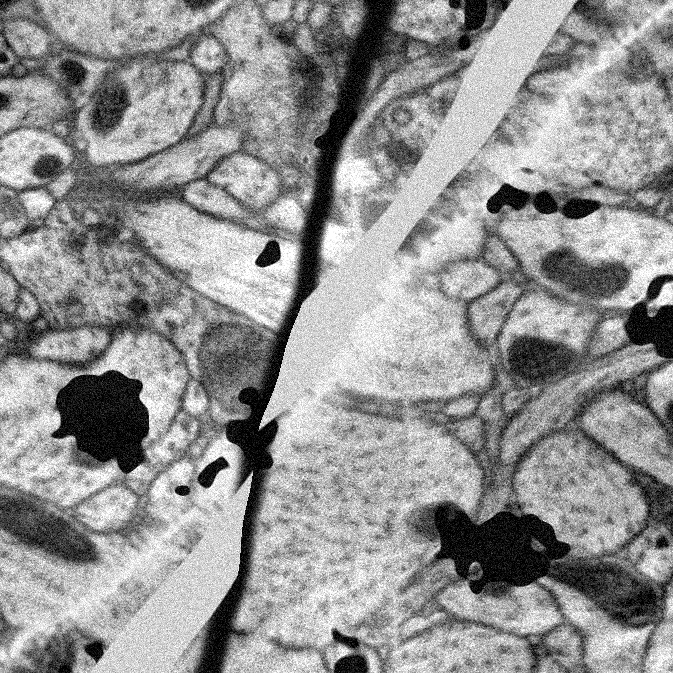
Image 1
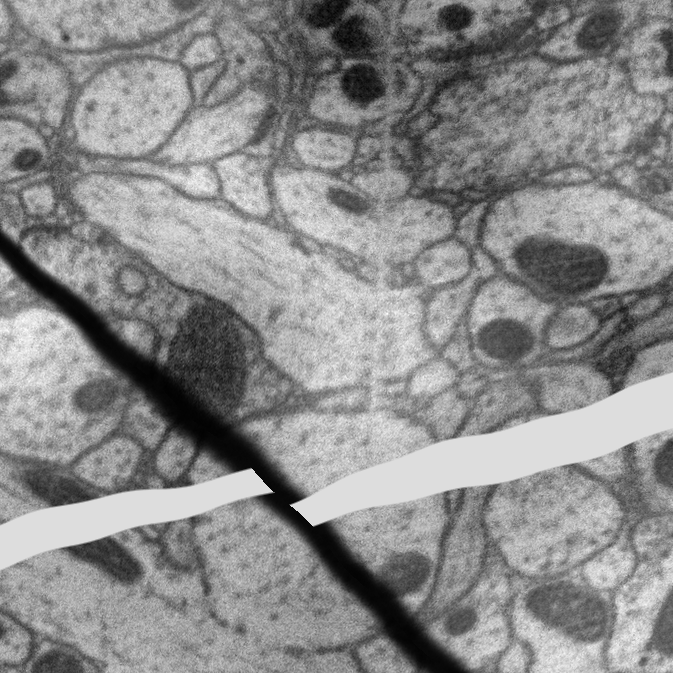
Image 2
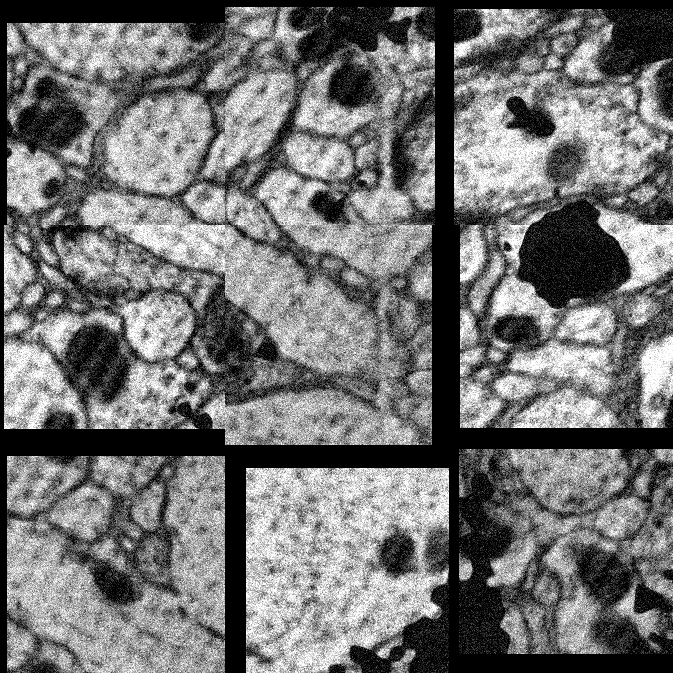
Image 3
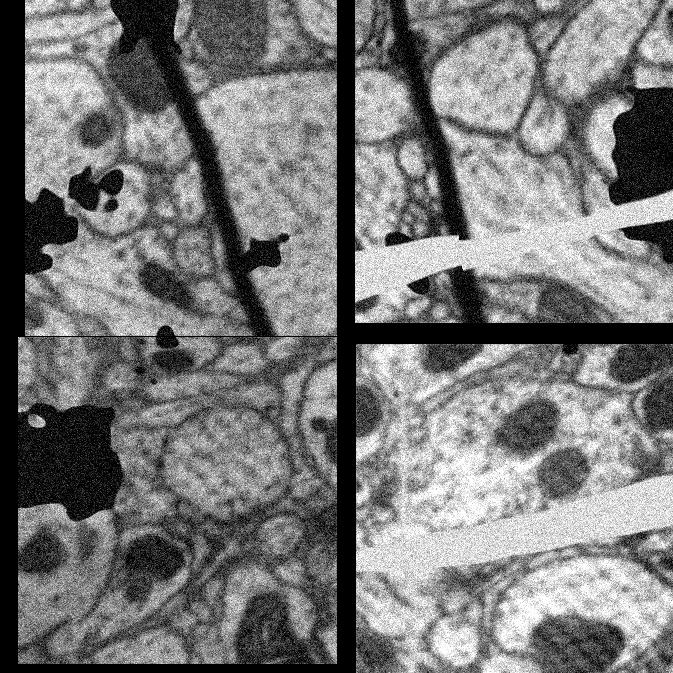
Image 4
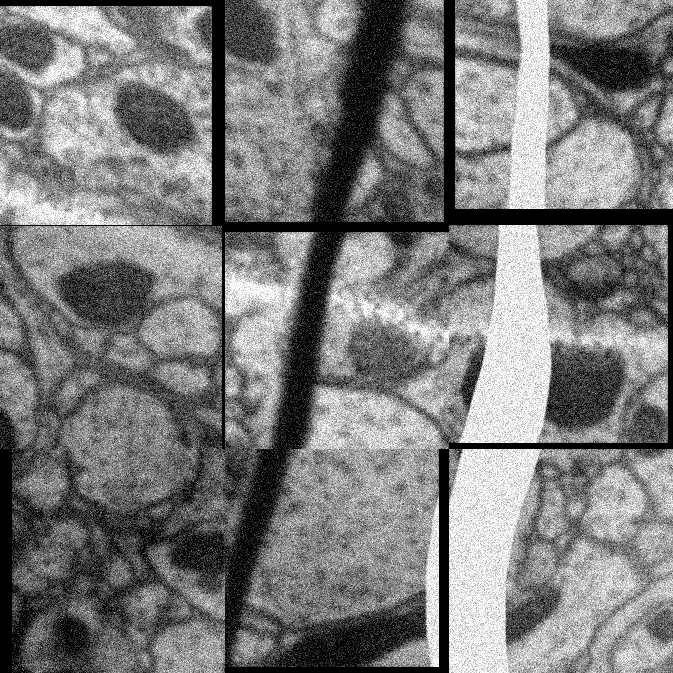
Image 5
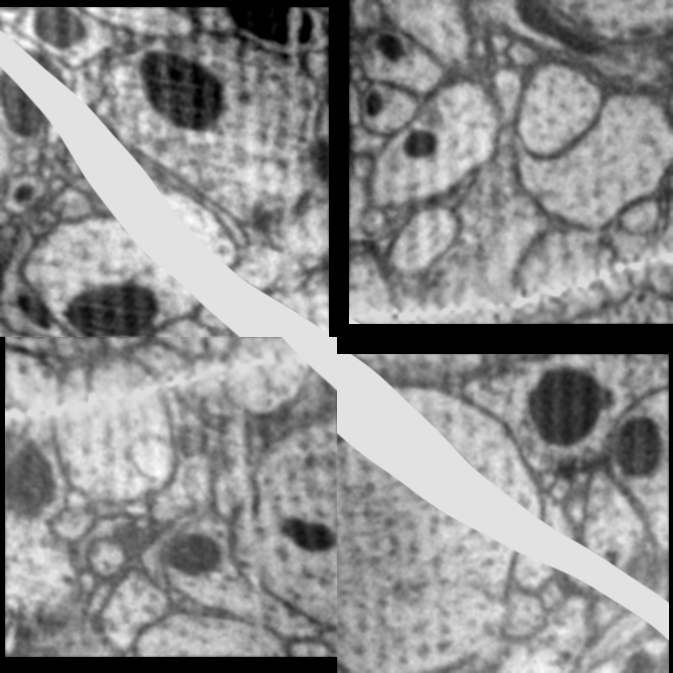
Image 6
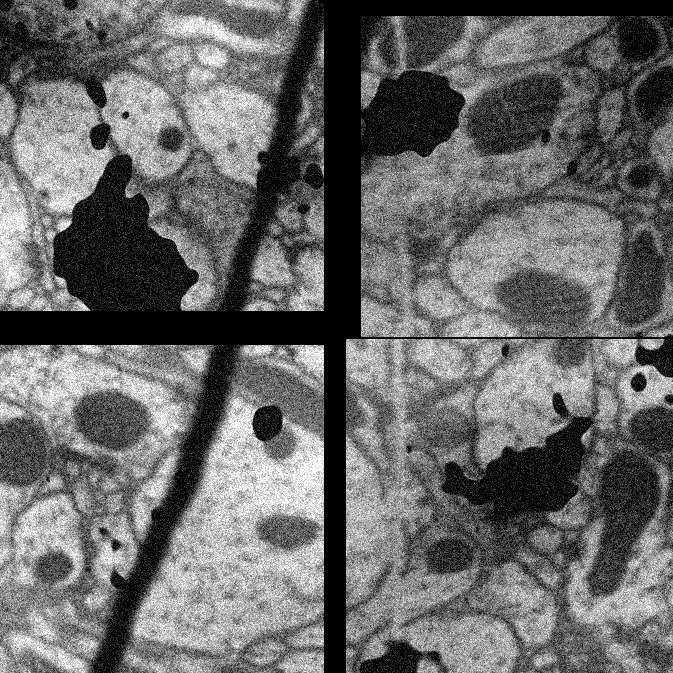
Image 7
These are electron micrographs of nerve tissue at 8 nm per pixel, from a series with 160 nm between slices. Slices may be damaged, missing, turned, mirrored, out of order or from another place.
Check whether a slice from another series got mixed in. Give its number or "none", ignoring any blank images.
none

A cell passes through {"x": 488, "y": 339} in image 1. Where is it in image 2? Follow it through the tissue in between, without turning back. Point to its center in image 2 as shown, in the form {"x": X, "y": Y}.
{"x": 450, "y": 307}

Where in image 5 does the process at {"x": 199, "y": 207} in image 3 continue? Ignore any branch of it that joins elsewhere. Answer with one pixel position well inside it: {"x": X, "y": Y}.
{"x": 399, "y": 140}

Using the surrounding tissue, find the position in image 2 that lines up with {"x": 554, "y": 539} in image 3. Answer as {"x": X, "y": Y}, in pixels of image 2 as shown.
{"x": 527, "y": 595}

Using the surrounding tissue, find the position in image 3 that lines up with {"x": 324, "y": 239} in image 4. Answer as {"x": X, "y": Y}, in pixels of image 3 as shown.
{"x": 336, "y": 561}

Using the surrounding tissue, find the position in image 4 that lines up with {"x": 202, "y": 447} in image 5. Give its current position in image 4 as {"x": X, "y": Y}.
{"x": 137, "y": 448}

